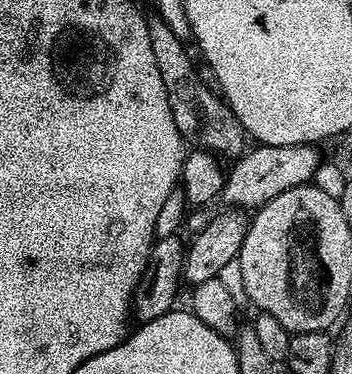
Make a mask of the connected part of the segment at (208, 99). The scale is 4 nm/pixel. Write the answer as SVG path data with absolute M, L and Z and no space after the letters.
M158 16L148 19L151 50L158 63L160 77L168 94L175 126L188 145L200 151L212 152L228 160L241 156L246 149L247 133L238 118L220 95L215 95L203 85L196 63L187 54L184 41L175 36L171 28Z

